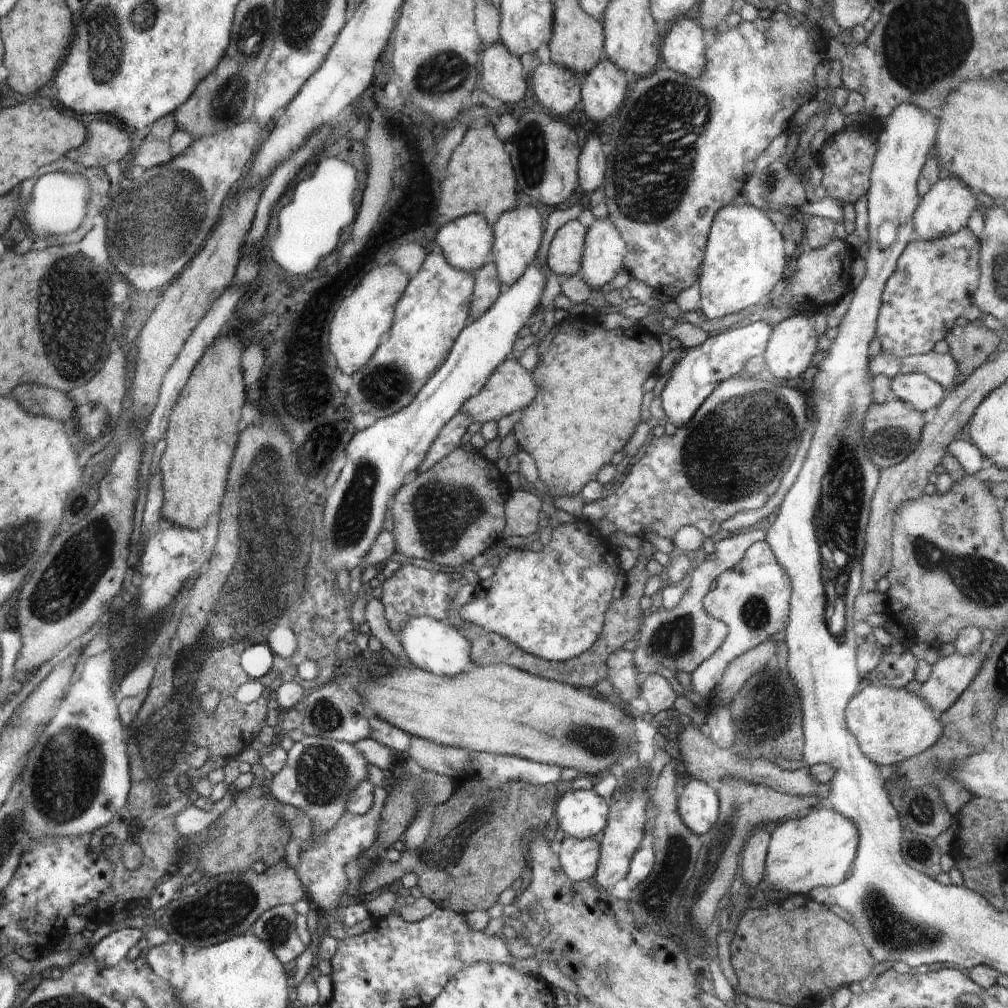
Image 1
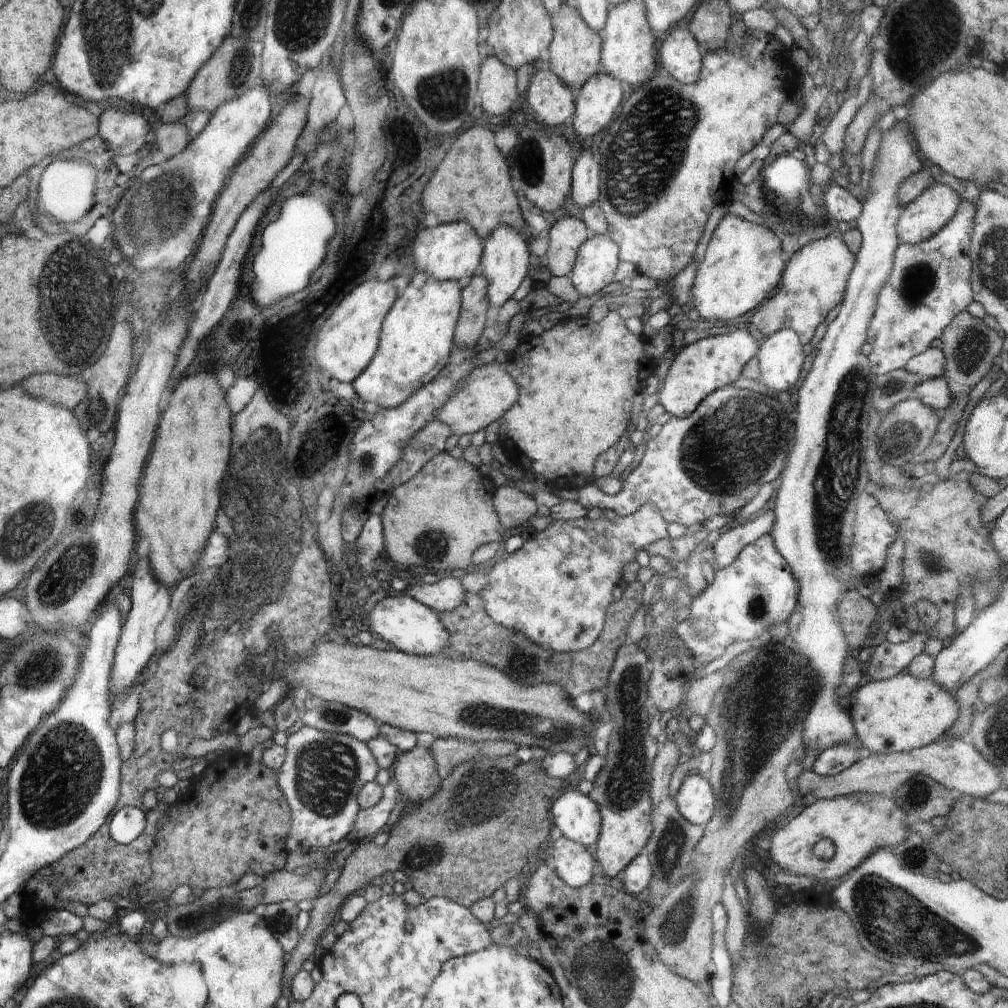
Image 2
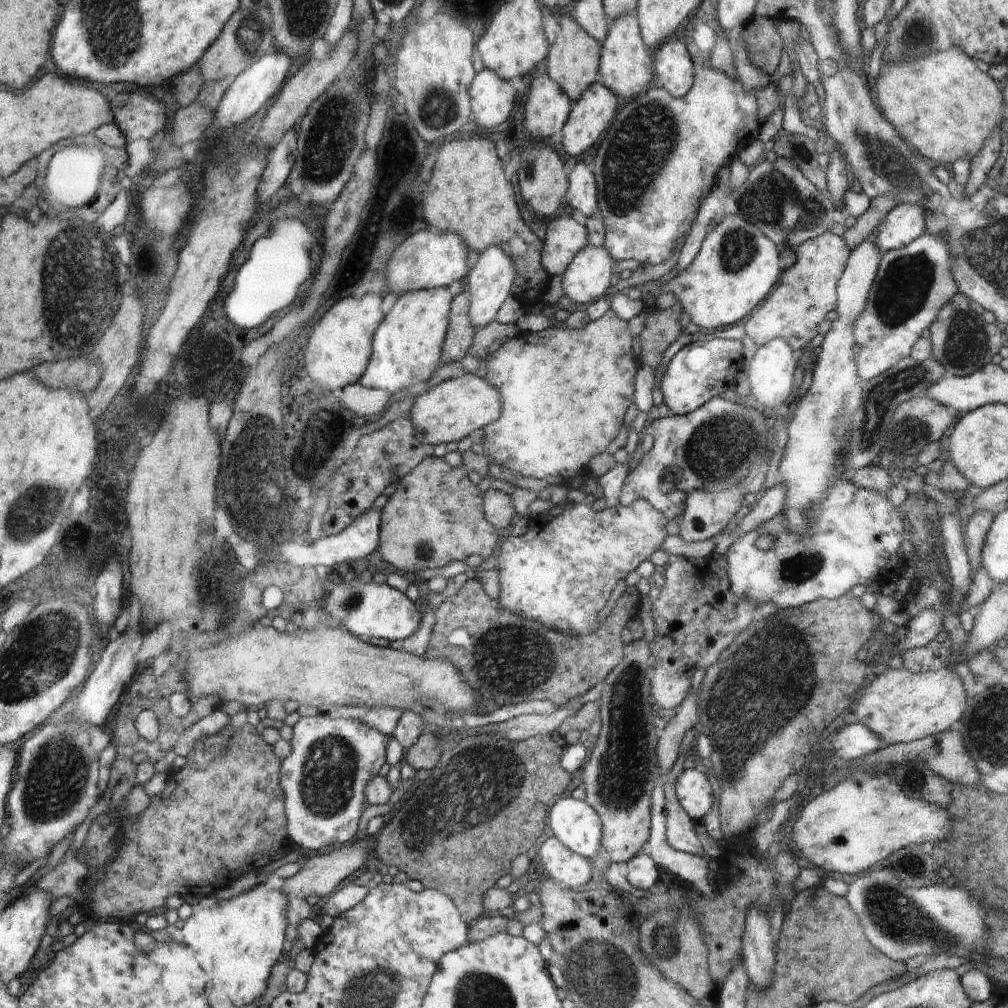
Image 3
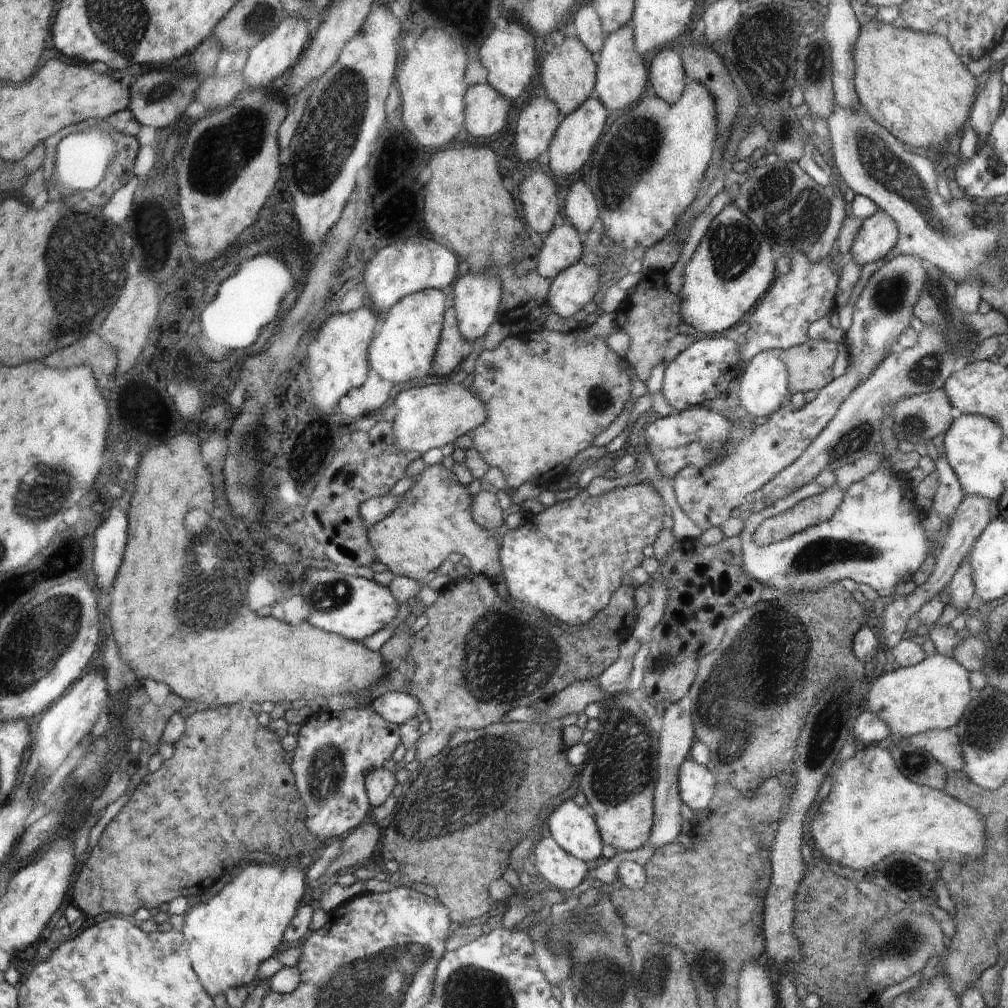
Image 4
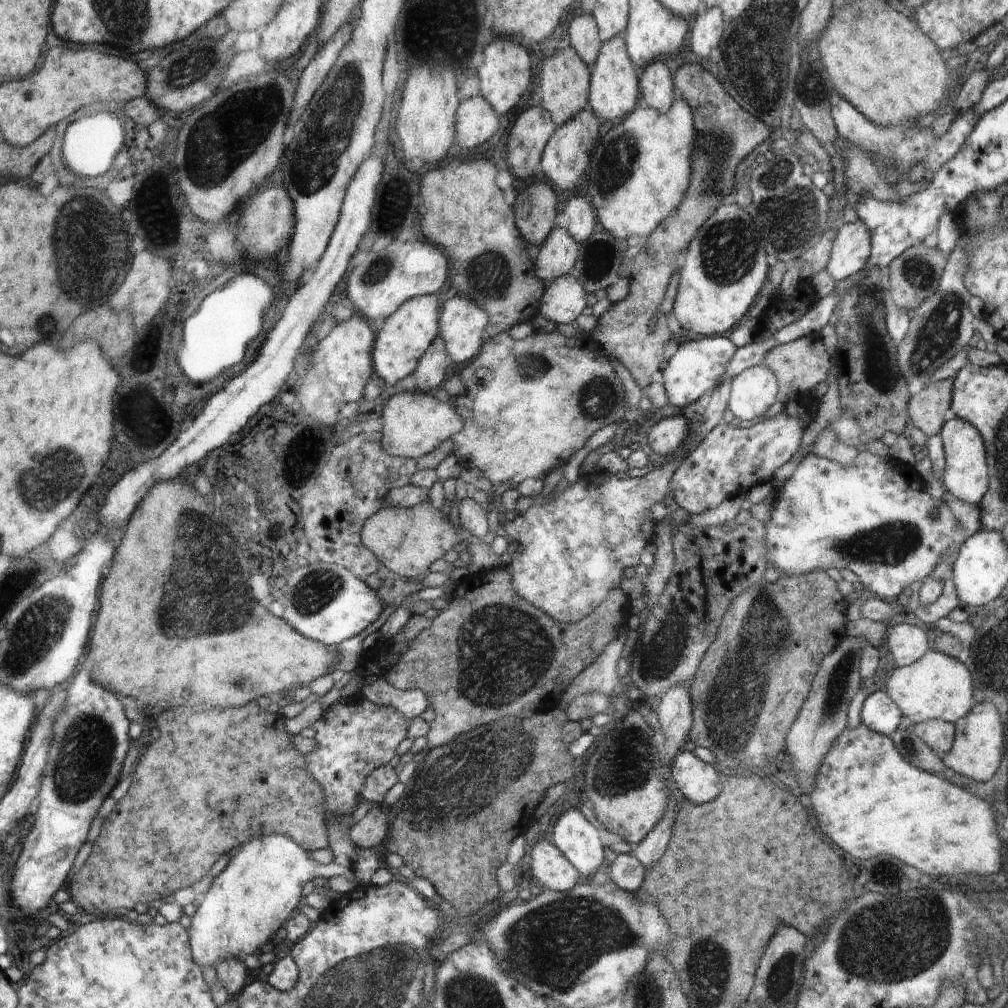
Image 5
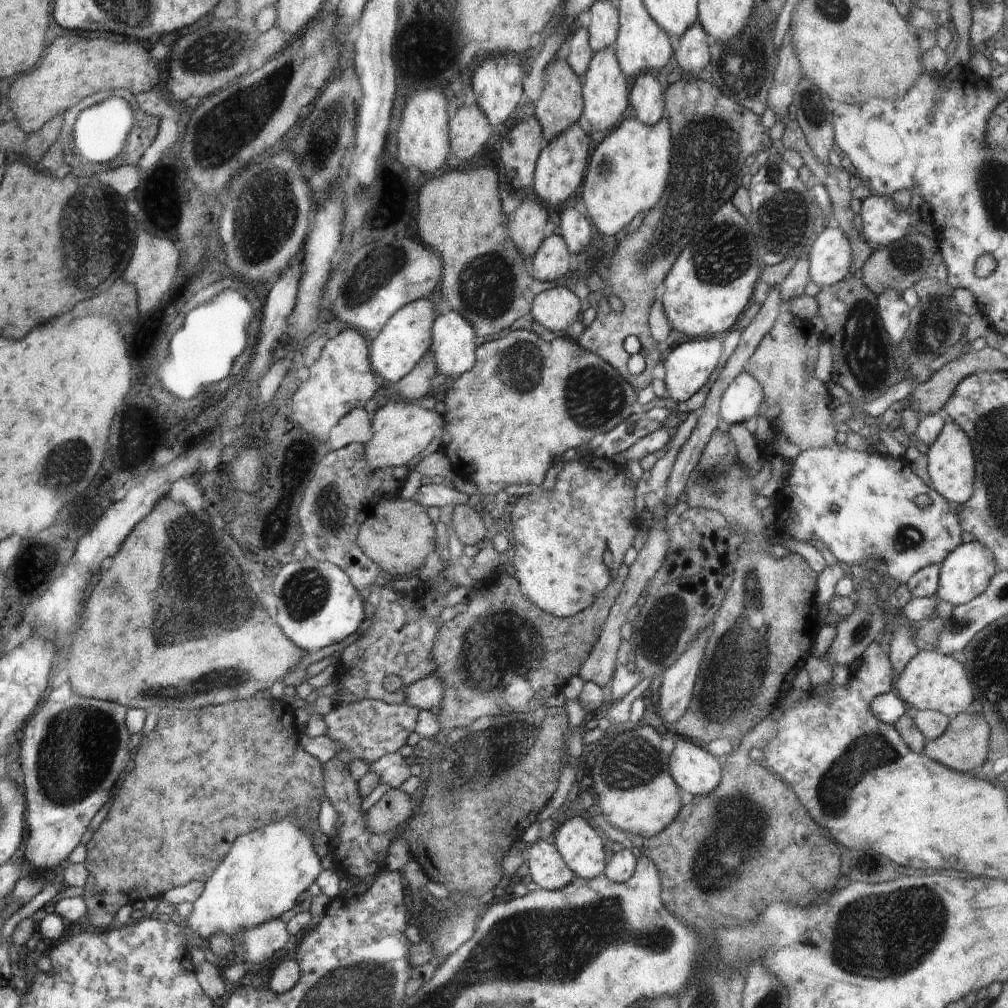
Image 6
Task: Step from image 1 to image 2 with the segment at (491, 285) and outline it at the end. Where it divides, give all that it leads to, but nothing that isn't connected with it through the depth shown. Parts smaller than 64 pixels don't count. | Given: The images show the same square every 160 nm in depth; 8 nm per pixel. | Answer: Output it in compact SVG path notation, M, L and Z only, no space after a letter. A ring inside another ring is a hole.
M475 275L463 291L463 311L456 326L456 348L475 348L484 332L488 312L487 290L490 285L482 275Z

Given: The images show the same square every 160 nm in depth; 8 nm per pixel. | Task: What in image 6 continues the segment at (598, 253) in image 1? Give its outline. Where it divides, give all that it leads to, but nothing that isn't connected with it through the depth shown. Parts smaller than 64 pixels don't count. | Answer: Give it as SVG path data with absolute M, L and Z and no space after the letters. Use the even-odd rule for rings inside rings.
M558 285L535 297L532 316L552 332L566 332L578 318L580 301L566 285Z

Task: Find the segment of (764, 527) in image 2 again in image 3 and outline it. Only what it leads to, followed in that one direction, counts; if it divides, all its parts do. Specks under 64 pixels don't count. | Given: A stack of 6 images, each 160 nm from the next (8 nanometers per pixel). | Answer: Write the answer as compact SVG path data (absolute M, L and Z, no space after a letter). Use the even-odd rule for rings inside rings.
M784 482L762 491L756 501L757 504L738 524L738 536L744 536L744 534L756 530L760 524L764 524L774 516L781 514L785 509L786 496L788 496L788 488L784 486Z

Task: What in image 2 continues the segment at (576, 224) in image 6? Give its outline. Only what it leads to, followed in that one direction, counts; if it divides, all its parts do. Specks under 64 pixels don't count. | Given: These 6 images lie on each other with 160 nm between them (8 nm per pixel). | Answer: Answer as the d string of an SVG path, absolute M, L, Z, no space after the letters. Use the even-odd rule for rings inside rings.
M582 152L572 174L572 200L574 204L585 209L599 200L600 166L594 162L592 152Z

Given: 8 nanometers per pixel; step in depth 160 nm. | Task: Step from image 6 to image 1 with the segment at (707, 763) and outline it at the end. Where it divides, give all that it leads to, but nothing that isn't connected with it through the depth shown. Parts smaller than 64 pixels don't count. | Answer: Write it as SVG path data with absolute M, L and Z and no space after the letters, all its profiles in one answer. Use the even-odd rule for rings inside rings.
M692 778L678 796L677 808L684 824L700 837L716 824L719 796L710 785Z

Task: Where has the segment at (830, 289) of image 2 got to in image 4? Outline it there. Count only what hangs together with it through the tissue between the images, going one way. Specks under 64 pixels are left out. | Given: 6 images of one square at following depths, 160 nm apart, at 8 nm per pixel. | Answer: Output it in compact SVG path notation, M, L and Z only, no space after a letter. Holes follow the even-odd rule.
M806 253L793 254L790 271L777 274L770 289L763 295L756 307L744 316L750 330L746 335L746 346L741 351L741 359L748 364L764 351L777 351L799 346L809 340L807 333L810 324L831 316L836 311L836 296L839 275L836 264L828 256L820 262L810 262Z

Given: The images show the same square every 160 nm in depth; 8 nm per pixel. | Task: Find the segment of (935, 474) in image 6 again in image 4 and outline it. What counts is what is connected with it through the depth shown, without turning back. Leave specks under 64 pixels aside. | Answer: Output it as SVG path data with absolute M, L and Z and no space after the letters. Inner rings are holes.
M959 414L944 436L944 450L952 471L956 474L960 488L968 496L978 496L998 501L1004 489L995 472L1002 442L1002 428L990 418L976 414Z

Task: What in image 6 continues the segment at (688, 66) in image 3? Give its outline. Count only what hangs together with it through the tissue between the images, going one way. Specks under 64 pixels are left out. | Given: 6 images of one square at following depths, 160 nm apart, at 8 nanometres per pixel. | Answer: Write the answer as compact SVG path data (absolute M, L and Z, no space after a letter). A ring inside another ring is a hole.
M652 73L635 77L631 90L632 115L644 124L654 126L664 114L664 96Z

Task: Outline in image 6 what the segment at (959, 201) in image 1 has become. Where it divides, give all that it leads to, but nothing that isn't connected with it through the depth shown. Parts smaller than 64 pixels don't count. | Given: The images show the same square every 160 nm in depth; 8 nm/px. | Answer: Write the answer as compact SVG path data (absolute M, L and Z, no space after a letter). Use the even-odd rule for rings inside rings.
M835 224L819 229L809 254L809 278L818 286L833 285L846 278L852 262L848 237Z

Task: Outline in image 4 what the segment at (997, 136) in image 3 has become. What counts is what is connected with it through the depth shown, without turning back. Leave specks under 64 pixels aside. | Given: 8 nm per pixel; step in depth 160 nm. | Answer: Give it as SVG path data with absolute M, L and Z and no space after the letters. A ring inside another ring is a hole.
M991 70L984 87L976 96L970 110L969 126L976 130L979 142L984 142L988 136L988 130L992 128L992 122L996 116L1000 116L1004 101L1001 70Z

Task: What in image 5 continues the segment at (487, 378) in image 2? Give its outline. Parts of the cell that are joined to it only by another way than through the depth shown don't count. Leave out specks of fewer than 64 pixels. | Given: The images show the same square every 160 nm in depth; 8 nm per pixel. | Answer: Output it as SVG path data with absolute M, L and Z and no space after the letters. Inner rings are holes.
M405 391L394 394L386 400L386 405L379 408L382 420L383 447L387 453L399 457L418 460L432 452L443 440L459 433L464 417L457 408L446 401L441 401L422 391Z

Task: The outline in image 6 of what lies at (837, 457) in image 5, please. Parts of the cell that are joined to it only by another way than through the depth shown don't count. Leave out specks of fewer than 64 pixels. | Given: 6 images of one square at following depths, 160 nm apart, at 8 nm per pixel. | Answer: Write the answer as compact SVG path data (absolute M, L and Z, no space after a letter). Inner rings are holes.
M785 308L746 365L746 372L758 379L764 393L757 415L766 416L770 424L774 420L777 436L784 436L801 451L842 448L836 443L838 431L833 423L832 397L827 384L814 377L820 342L821 335L812 328L811 320L798 318Z

